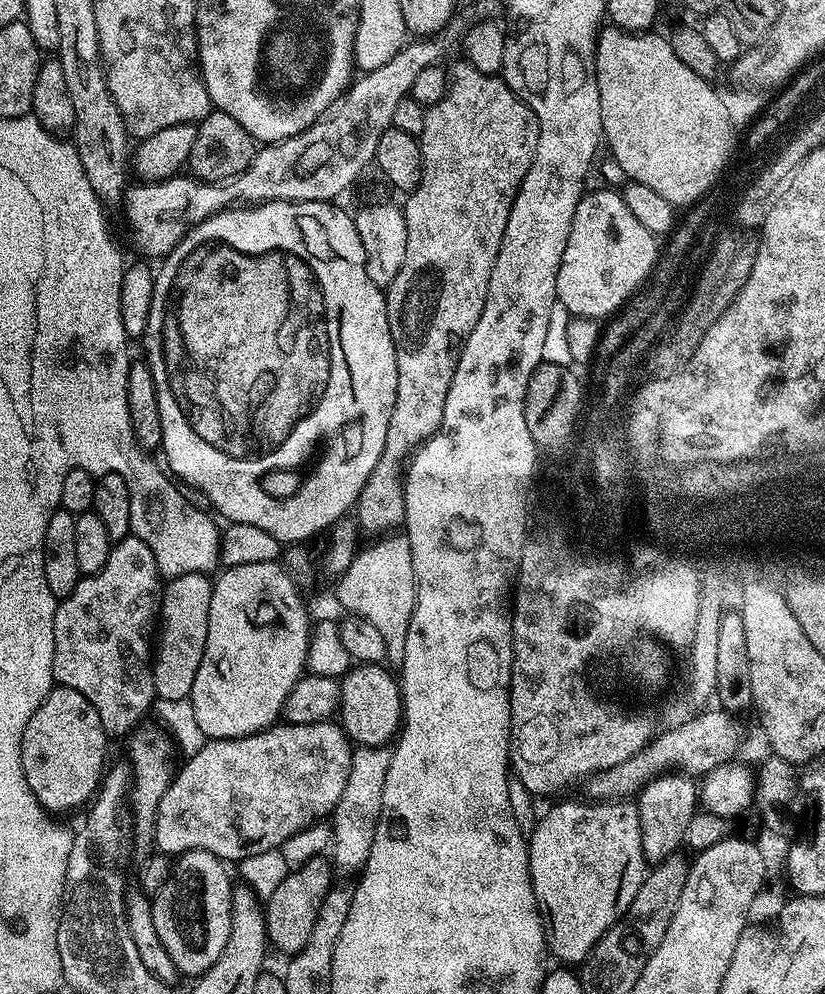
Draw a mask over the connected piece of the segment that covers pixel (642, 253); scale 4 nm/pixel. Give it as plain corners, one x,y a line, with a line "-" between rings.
604,188
601,192
585,191
584,197
578,202
578,210
574,210
574,222
570,226
570,238
566,238
566,250
562,254
562,266
558,266
558,282
556,283
556,299
559,307
568,311
569,317
574,316
595,316
597,318
608,318
620,311
625,303
631,299
633,293
637,291
648,279
655,266
656,257
658,255
658,240
652,235
650,230
646,230
646,226
642,226
642,222
638,222
638,218
634,218
634,214
630,214
630,209
626,207
623,195
619,191
611,192
610,189

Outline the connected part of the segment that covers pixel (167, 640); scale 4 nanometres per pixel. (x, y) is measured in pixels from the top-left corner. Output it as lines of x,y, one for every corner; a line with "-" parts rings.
186,573
169,579
163,585
160,593
160,633
152,665
152,677
159,700
185,700
192,693
194,675
201,664
209,630
212,585
213,581
203,573

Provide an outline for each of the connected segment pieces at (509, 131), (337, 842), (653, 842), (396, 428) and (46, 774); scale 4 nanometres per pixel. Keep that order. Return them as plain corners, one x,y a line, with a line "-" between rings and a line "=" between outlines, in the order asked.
460,62
456,68
455,79
451,81
447,94
438,103
431,105
425,111
424,121
422,122
422,134
418,137
420,141
420,149
422,150
422,178
420,184
414,191
407,193
405,204
402,204
404,220
410,220
410,228
414,228
416,238
422,236
418,232
428,232
426,236
430,236
430,240
412,240
414,244
428,244
428,248
432,252
436,250
446,250
446,254
442,252
442,262
438,260
438,266
444,268
444,274
490,274
490,270
494,270
494,262
500,253
502,246
502,238
506,230
506,222
510,218
510,210
514,206
514,198
518,194
518,190
522,186
522,178
526,178
526,170
530,170
530,166
536,157
538,150
538,134
540,133
540,123
537,122
536,116
528,109
528,106
520,101
512,91
508,88
508,83
499,75
487,76
476,69
473,64
=
356,746
352,749
350,778
346,778
342,798
338,798
336,809
330,817
330,863
339,875
341,872
344,876
355,877
364,871
364,865
368,863
370,846
374,842
374,830
380,821
382,790
386,786
386,770
390,770
391,757
392,748
388,746
=
665,774
650,781
638,793
635,805
640,815
642,850
645,861
665,860
671,852
677,851
684,844
686,826
690,826
690,818
698,811
697,781
693,777
683,774
=
428,340
420,352
416,352
412,356
402,356
402,360
396,360
398,366
402,366
398,370
402,370
402,372
398,372
398,394
394,398
394,410
390,414
390,426
386,430
386,446
382,450
382,458
378,462
378,466
374,466
370,478
366,478
366,486
362,486
362,494
356,499
354,519
359,525
361,533
382,532
378,534
388,534
403,525
406,461
420,445
426,443
440,429
440,423
446,410
446,394
450,394
450,382
454,378
454,374
450,374
450,368
456,368
456,366
450,366
450,364
456,364
452,361
452,356
450,354
446,356
446,352
450,352
450,346
452,346
450,342
436,344
436,340
=
53,687
52,692
46,694
42,706
38,706
34,714
30,714
30,722
26,722
20,743
22,770
26,774
30,790
38,798
40,805
50,814
68,812
71,808
83,809
95,797
106,771
104,755
108,752
108,743
110,737
104,731
102,718
98,718
98,710
94,705
86,698
82,698
78,690

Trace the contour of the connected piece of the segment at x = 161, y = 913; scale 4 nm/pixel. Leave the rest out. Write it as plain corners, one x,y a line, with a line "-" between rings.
194,850
185,852
172,865
170,878
151,897
154,930
158,930
158,938
162,938
162,946
166,946
166,954
174,962
177,973
181,977
199,978
222,954
226,946
226,938
230,938
230,906
232,905
232,889
234,880
228,877
225,861
219,856

